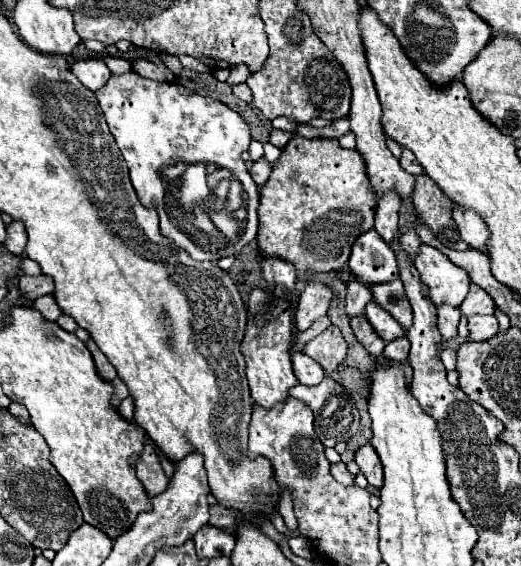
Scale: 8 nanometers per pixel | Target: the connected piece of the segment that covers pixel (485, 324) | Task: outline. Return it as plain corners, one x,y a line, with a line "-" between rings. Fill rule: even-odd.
470,316
468,318
468,340
484,342
498,334
498,320
496,316

